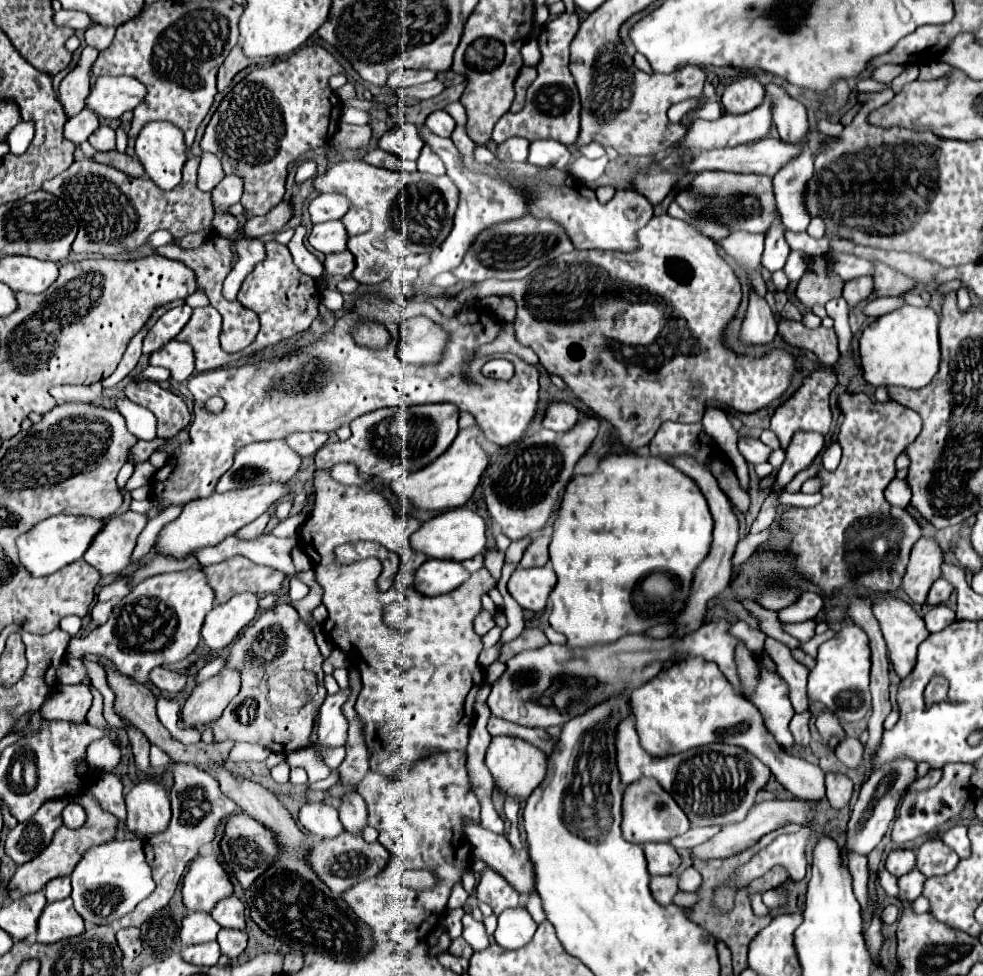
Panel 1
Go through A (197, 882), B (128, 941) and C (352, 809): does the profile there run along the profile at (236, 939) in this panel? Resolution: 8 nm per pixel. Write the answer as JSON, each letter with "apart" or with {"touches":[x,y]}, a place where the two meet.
{"A":"apart","B":"apart","C":"apart"}

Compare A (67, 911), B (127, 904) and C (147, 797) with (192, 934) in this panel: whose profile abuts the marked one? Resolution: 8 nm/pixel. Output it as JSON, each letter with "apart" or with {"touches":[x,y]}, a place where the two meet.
{"A":"apart","B":"apart","C":"apart"}

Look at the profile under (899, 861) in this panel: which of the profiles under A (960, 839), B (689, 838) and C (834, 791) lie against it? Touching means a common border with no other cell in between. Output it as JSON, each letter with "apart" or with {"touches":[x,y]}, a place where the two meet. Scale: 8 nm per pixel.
{"A":"apart","B":"apart","C":"apart"}

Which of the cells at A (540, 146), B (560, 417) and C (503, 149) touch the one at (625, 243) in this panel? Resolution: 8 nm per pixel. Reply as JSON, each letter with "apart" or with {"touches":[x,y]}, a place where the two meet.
{"A":{"touches":[546,167]},"B":"apart","C":{"touches":[509,160]}}

